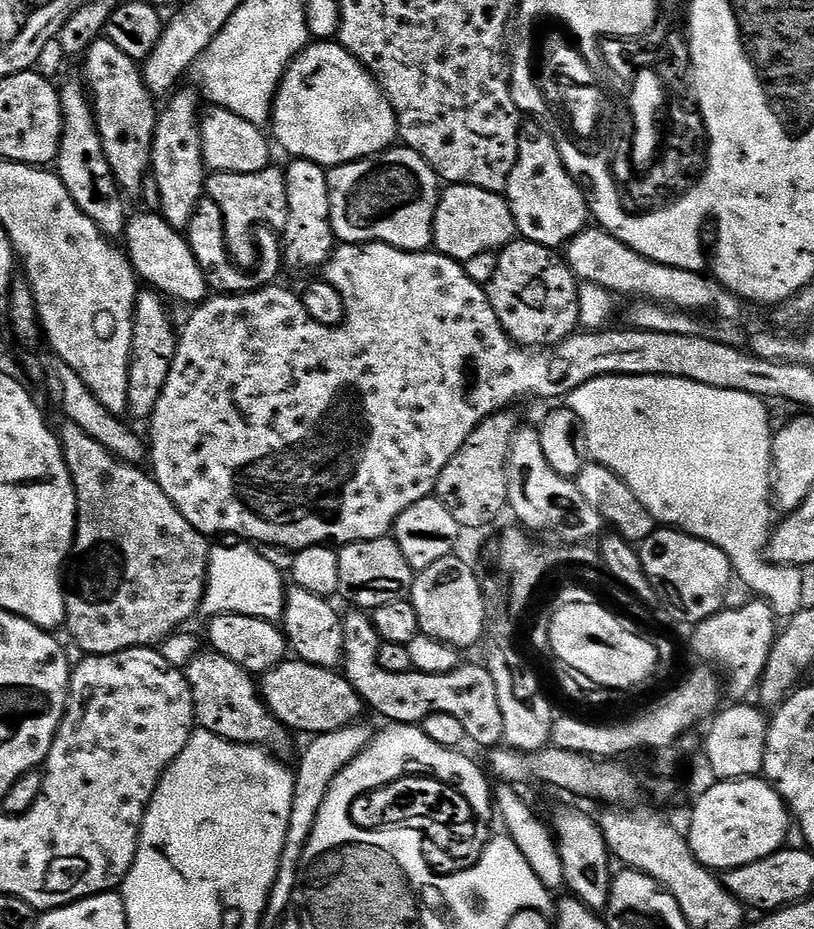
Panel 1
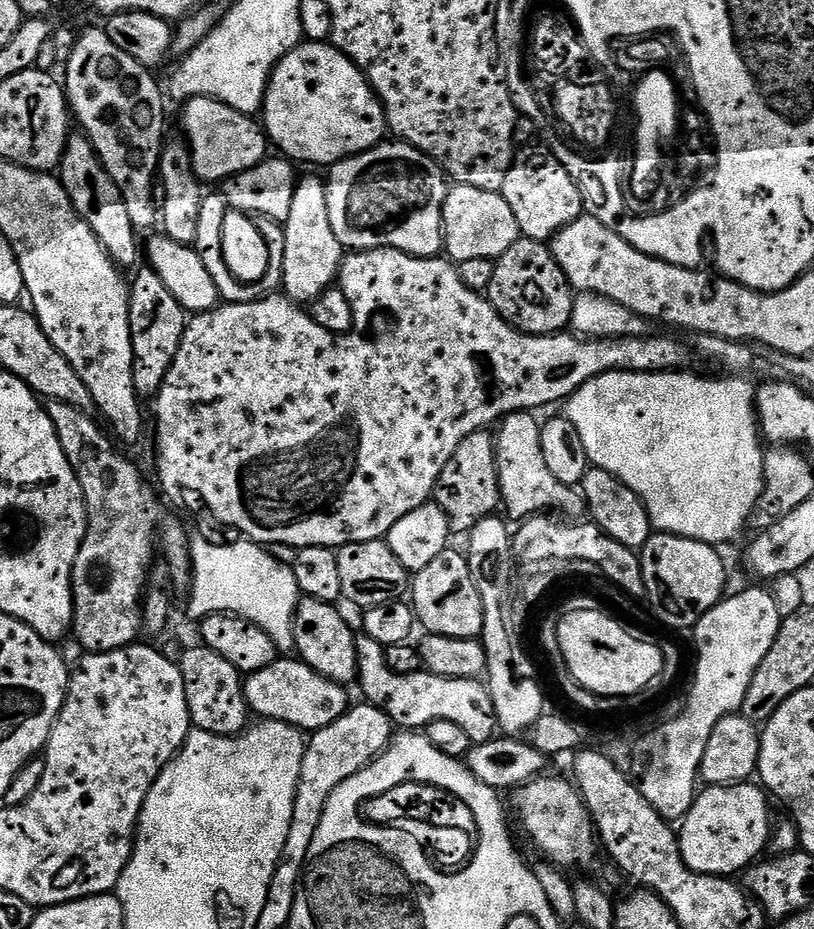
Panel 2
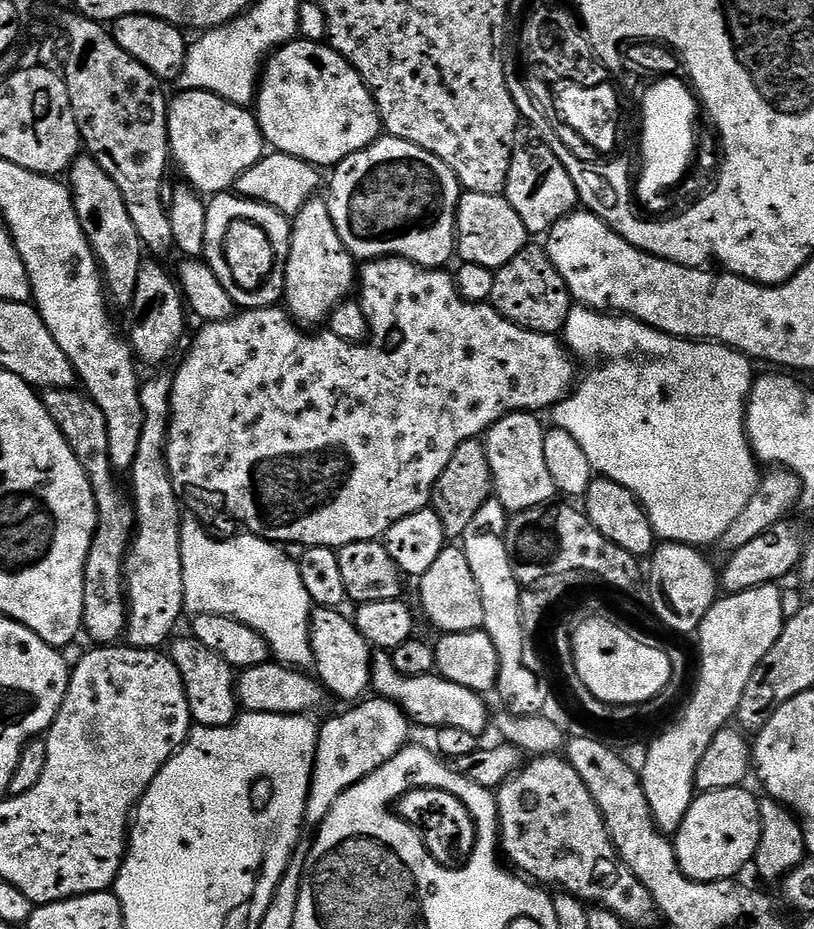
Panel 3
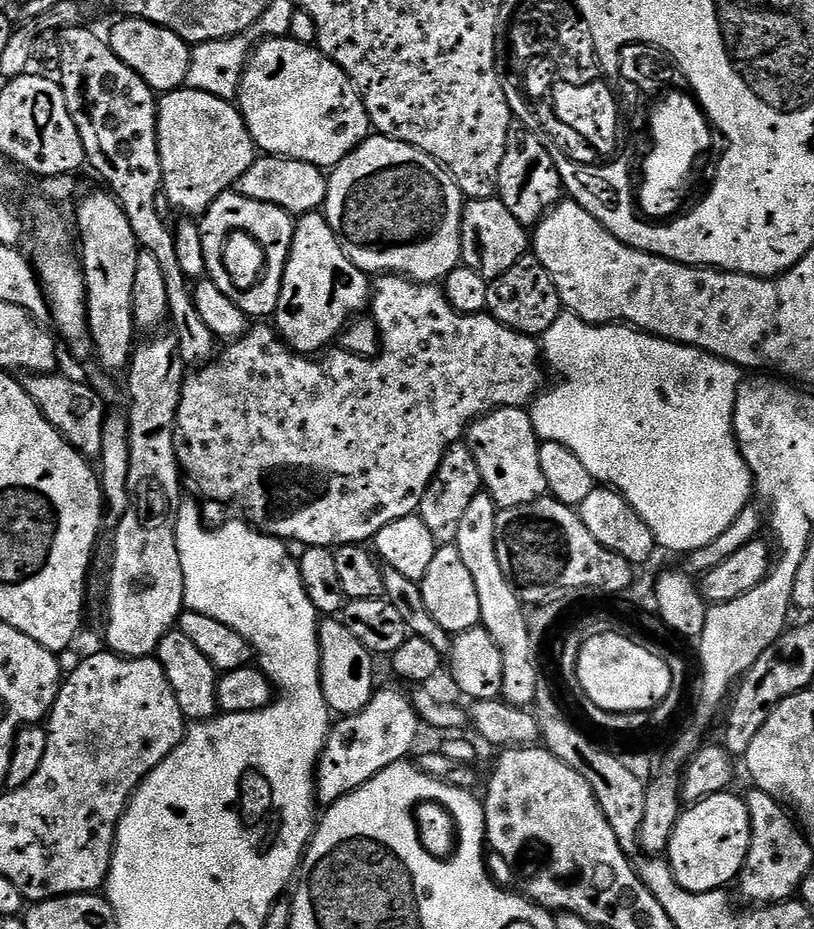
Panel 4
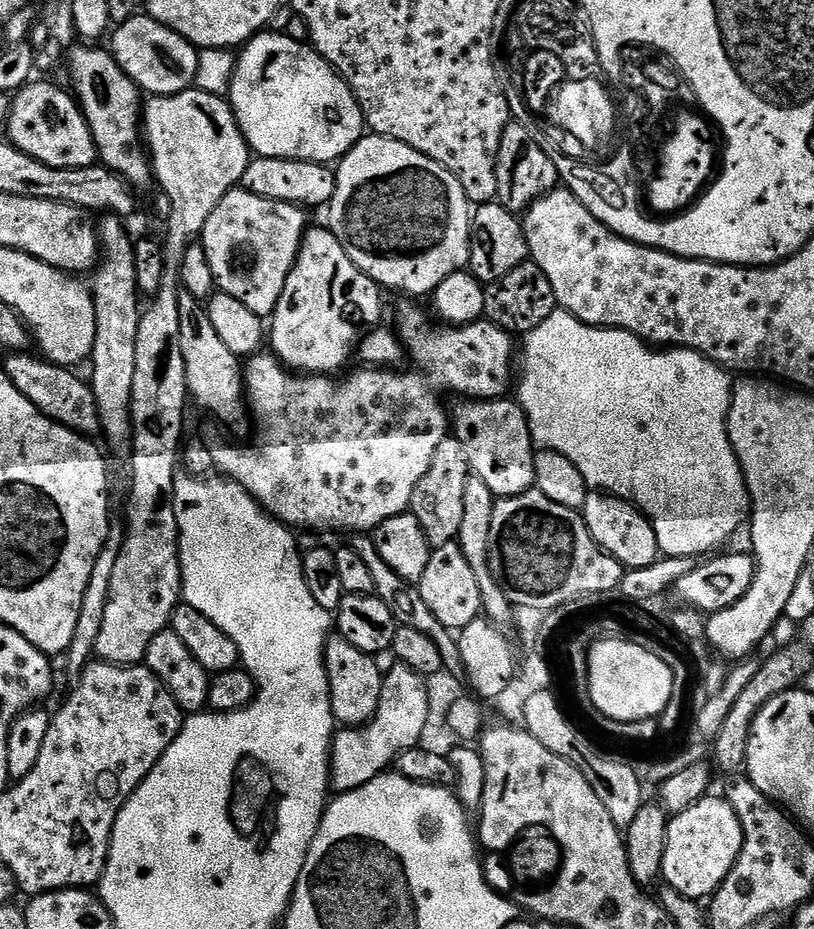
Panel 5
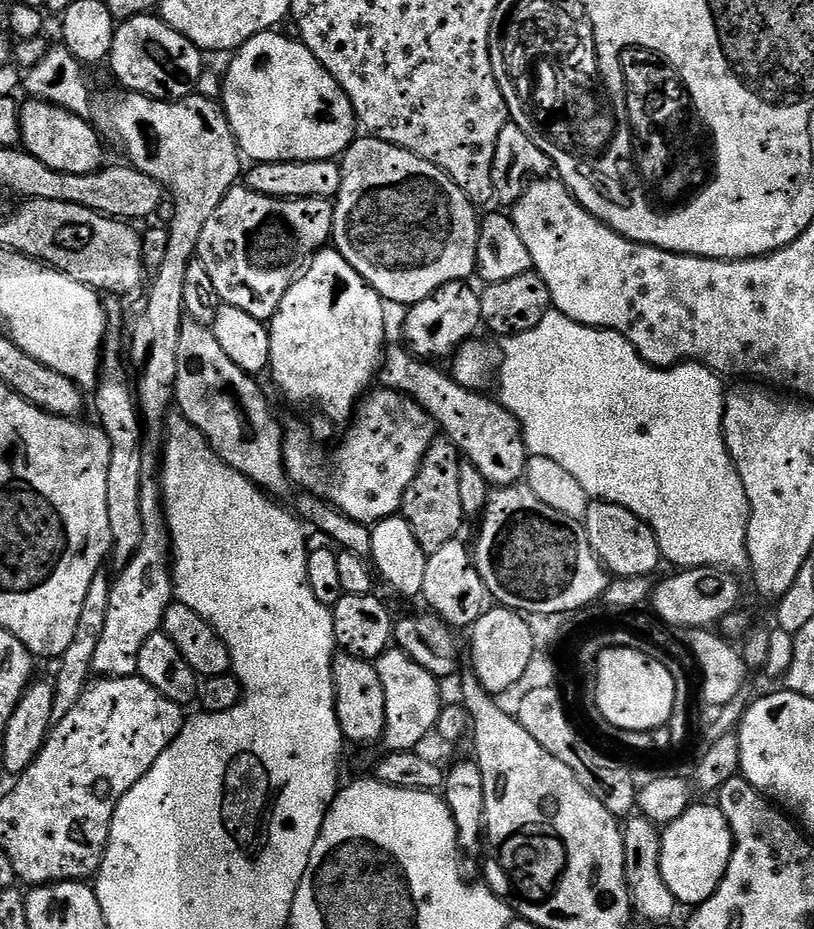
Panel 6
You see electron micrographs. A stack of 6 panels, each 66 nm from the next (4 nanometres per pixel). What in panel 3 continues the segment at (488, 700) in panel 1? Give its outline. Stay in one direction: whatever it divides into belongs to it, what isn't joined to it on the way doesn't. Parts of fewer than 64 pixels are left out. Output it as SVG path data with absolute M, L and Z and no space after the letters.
M376 650L371 653L369 678L371 691L379 699L394 702L413 725L444 728L437 734L434 743L437 753L443 757L451 758L476 751L478 741L475 736L482 735L487 724L489 727L490 716L488 720L488 708L484 705L485 697L481 693L466 690L466 686L444 680L438 674L406 678L394 670L392 657L387 651Z

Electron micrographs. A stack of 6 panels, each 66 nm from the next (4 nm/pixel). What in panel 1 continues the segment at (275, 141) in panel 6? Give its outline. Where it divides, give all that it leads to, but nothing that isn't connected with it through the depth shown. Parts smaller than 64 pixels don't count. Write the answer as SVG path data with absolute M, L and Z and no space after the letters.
M312 42L292 59L272 106L270 132L289 152L289 157L309 160L320 168L331 170L355 160L378 156L397 143L396 112L381 90L378 81L347 52L339 42Z

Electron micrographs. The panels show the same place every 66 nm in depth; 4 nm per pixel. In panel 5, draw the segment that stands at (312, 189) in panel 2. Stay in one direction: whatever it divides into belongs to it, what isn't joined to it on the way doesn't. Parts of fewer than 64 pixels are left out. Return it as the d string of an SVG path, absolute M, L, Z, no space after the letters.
M309 227L300 242L300 252L296 255L296 264L290 270L290 278L286 278L286 286L282 286L282 298L278 298L276 309L270 317L271 351L293 373L336 374L354 356L365 331L381 323L380 295L380 285L374 283L361 268L354 266L354 262L350 262L350 254L342 250L342 242L338 242L331 228Z

